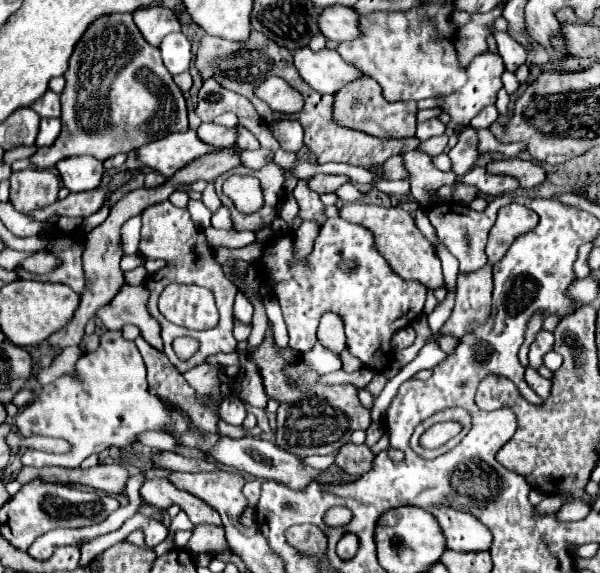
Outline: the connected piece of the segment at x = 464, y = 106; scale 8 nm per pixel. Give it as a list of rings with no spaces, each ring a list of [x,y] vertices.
[[[484,51],[484,53],[476,55],[470,61],[470,65],[466,67],[468,83],[464,87],[460,87],[460,91],[454,91],[452,95],[440,95],[438,97],[440,109],[450,115],[450,123],[448,123],[450,129],[456,129],[456,127],[462,127],[462,125],[470,125],[470,119],[476,117],[486,105],[496,103],[496,93],[502,89],[502,79],[500,77],[502,77],[504,71],[506,71],[506,67],[504,67],[504,61],[500,59],[498,53]]]

